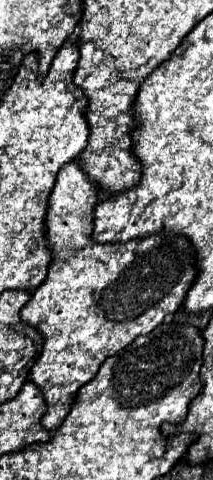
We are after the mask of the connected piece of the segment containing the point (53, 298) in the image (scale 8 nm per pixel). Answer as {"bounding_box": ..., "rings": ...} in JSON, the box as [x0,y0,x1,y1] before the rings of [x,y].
{"bounding_box":[21,160,197,430],"rings":[[[79,160],[65,164],[57,174],[47,208],[47,240],[53,254],[51,268],[45,282],[33,292],[31,300],[21,310],[21,318],[45,336],[43,352],[31,368],[31,382],[41,388],[47,400],[47,414],[41,420],[47,430],[61,426],[61,420],[69,414],[79,388],[95,378],[105,358],[115,356],[137,336],[149,334],[167,314],[175,314],[179,310],[197,276],[195,248],[185,236],[157,234],[143,240],[129,240],[127,244],[95,244],[95,240],[91,240],[91,232],[97,202],[99,186],[89,182]]]}

